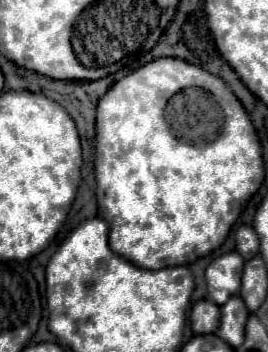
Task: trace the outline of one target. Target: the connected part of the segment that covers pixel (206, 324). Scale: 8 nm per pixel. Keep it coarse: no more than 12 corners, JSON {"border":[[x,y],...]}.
{"border":[[210,300],[192,306],[190,324],[196,334],[214,334],[220,306]]}

